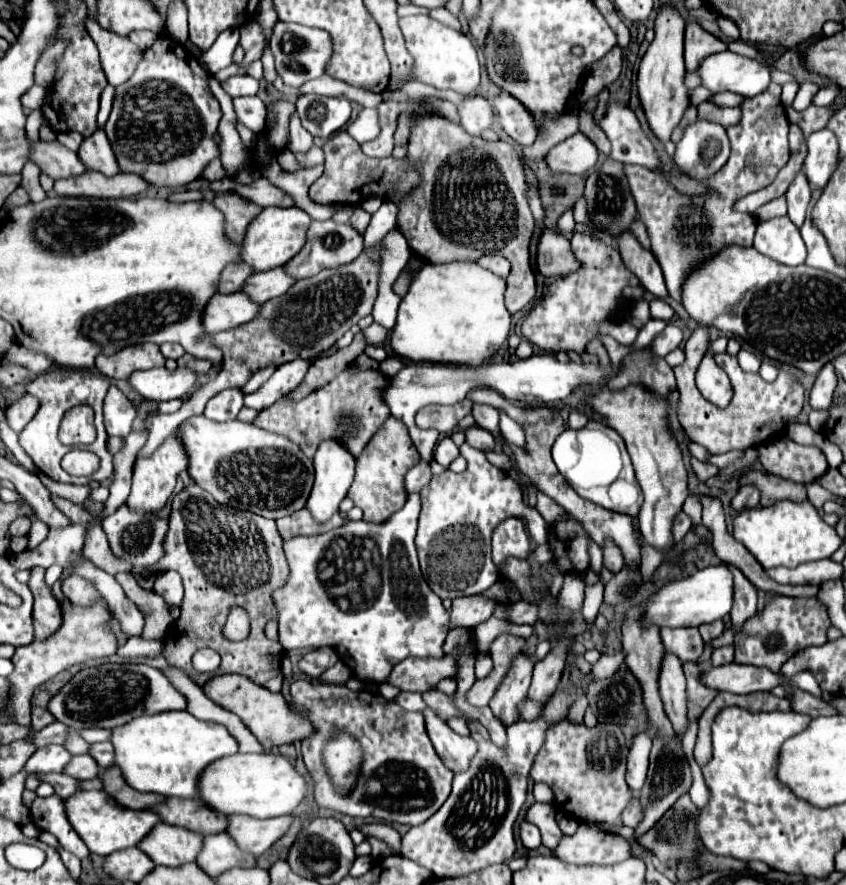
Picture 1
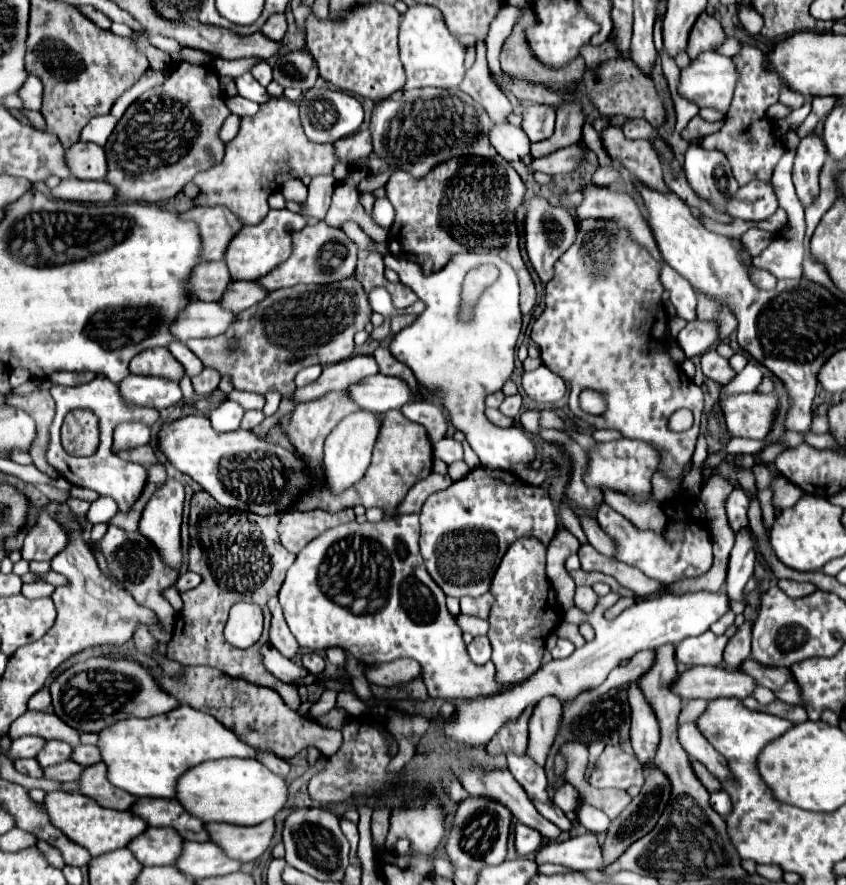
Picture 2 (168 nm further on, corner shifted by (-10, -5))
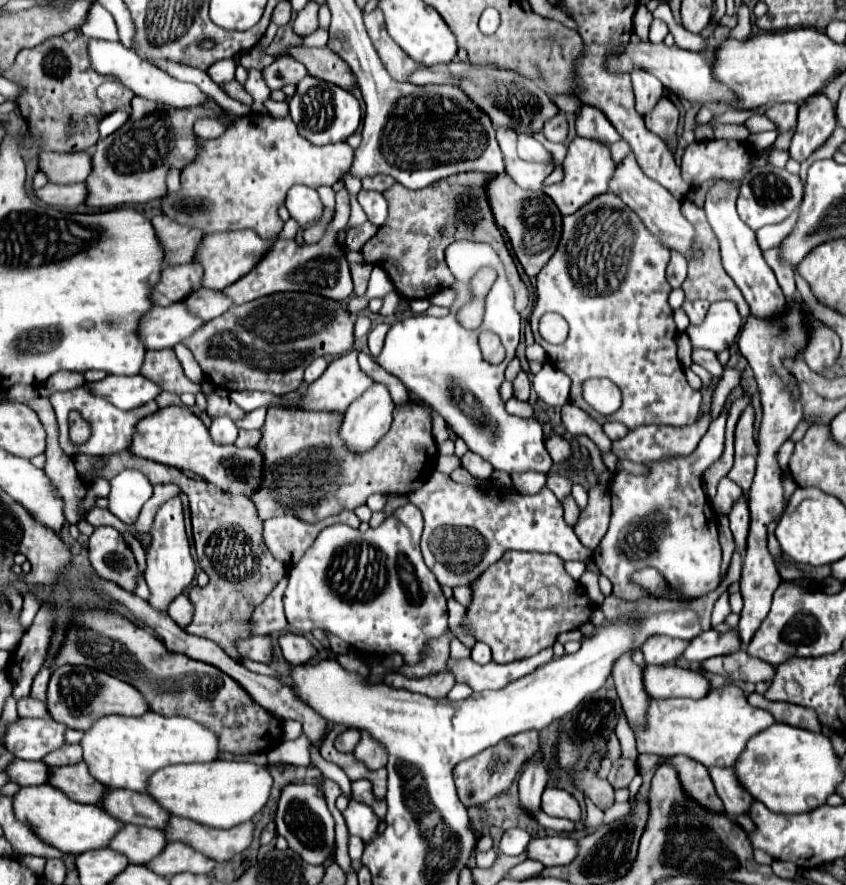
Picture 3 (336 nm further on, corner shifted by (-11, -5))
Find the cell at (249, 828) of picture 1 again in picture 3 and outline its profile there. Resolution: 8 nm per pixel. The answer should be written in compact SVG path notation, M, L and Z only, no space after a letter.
M173 816L169 820L169 828L165 828L167 840L185 842L217 862L231 860L235 854L247 850L253 842L253 832L255 832L253 822L245 822L229 830L221 830L177 816Z

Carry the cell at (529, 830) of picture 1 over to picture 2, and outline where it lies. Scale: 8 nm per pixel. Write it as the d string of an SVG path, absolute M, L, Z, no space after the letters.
M516 824L516 834L514 834L514 846L516 846L516 852L518 856L528 856L528 854L534 854L538 852L540 848L540 840L542 840L542 834L524 826L524 824Z

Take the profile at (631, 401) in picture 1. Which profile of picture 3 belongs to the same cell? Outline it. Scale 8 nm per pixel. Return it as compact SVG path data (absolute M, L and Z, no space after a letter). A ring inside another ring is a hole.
M609 192L601 198L593 198L575 214L563 218L563 236L557 246L557 252L537 274L537 304L531 314L531 330L535 342L545 348L551 364L571 378L571 402L577 408L585 410L599 424L621 422L629 430L633 430L647 424L681 428L691 426L699 420L701 392L693 390L685 380L683 366L677 358L677 330L673 322L673 310L667 304L667 296L671 292L671 286L665 280L669 256L671 252L647 232L639 216L629 206L625 206L621 198ZM545 312L557 312L569 324L569 336L559 346L545 342L537 330L539 318ZM587 378L609 378L613 384L619 386L619 390L623 392L623 404L615 414L601 416L583 402L581 384Z

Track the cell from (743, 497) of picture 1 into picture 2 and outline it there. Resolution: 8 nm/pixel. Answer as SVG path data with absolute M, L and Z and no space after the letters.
M734 488L726 498L726 514L732 530L740 530L740 526L748 526L748 518L746 518L748 504L750 504L750 498L740 488Z

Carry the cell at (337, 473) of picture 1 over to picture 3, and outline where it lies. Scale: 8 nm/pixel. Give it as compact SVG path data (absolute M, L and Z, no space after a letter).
M373 384L347 410L339 428L339 438L345 448L359 456L371 450L391 426L391 412L395 404L383 384Z

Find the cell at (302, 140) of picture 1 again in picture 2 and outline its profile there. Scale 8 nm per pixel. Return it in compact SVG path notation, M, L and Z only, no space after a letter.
M316 176L316 178L312 178L312 184L308 186L308 200L302 206L300 216L304 220L310 220L310 218L322 220L328 212L334 188L336 188L334 176Z

